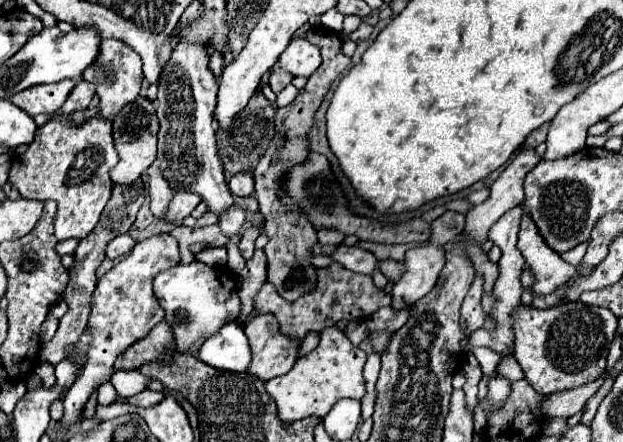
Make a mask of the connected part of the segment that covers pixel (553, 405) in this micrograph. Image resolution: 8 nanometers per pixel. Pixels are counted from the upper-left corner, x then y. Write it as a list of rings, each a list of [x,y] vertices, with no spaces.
[[[602,373],[595,381],[571,390],[548,396],[541,404],[541,413],[546,418],[569,418],[580,412],[587,400],[594,395],[605,380]]]

